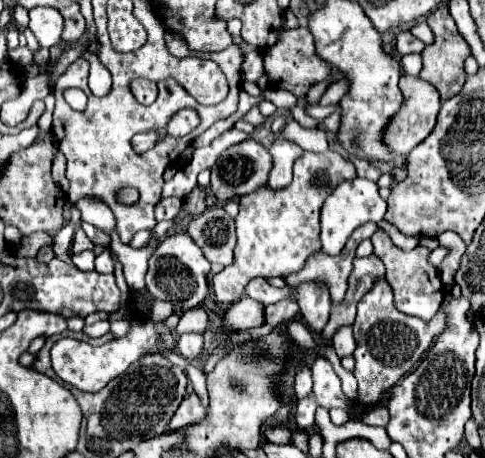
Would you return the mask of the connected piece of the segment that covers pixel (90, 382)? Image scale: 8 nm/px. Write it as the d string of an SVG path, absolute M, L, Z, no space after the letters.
M129 297L129 303L127 305L129 305L129 309L133 313L133 317L131 317L133 329L131 329L131 333L127 337L115 339L115 341L111 341L111 343L103 345L103 347L93 347L93 345L73 338L69 340L68 338L63 338L63 342L61 342L61 339L56 341L50 350L50 357L53 371L57 373L57 377L61 377L65 383L69 383L69 385L73 385L73 387L77 387L81 391L95 393L95 391L101 391L113 377L125 373L129 369L129 365L133 361L137 361L143 353L159 353L159 349L155 345L159 333L163 335L167 347L171 351L175 351L173 349L175 347L173 345L175 337L171 335L171 331L163 323L153 325L149 321L149 309L139 299Z

